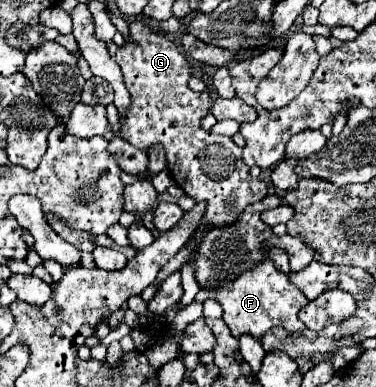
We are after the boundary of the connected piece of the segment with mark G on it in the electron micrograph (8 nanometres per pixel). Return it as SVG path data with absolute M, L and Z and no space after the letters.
M140 20L130 24L130 36L132 42L126 42L124 46L108 42L108 50L118 62L132 98L124 120L120 120L118 132L138 150L148 150L152 144L160 142L166 148L166 170L174 184L194 198L194 202L206 202L204 218L188 240L190 244L200 244L208 230L236 224L246 206L266 198L268 186L250 176L250 168L244 166L242 160L242 148L238 148L230 136L212 134L200 128L202 116L210 110L210 98L208 92L192 92L188 88L192 64L180 48L168 40L168 36L150 30Z

